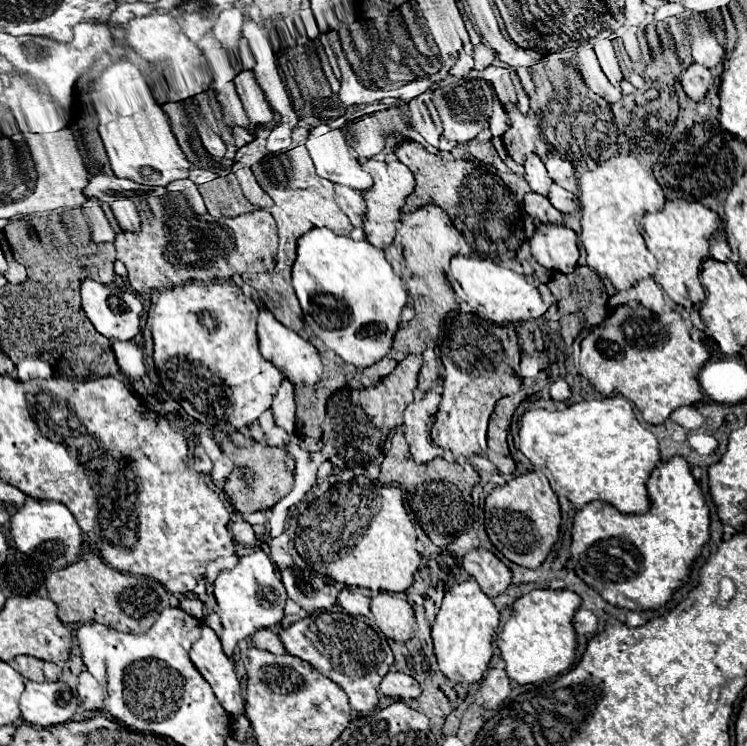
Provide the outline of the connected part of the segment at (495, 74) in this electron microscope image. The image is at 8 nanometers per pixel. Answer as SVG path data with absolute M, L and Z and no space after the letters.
M491 65L485 71L481 71L481 77L493 85L493 89L495 89L495 93L503 105L517 103L517 93L515 93L515 87L511 83L509 69L501 69L501 67Z

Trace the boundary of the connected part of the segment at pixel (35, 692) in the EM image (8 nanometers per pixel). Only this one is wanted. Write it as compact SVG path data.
M25 681L25 691L19 701L21 717L39 727L51 727L67 723L73 719L77 709L77 699L71 687L63 681L55 683L35 683Z

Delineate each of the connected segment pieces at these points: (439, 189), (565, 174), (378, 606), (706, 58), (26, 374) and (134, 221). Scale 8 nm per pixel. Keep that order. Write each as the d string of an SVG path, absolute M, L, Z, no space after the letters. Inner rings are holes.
M405 141L403 145L395 149L395 155L399 157L401 163L405 163L411 169L417 181L415 191L405 201L405 207L403 207L405 213L411 213L429 203L439 205L453 219L453 225L465 237L469 247L473 247L473 251L477 251L481 257L505 263L503 259L507 257L507 253L509 253L509 259L515 255L513 243L515 243L517 231L511 231L509 235L509 217L513 213L519 213L521 207L499 175L495 175L483 165L475 165L469 161L451 159L449 163L443 157L429 153L417 141ZM459 189L461 189L461 197L459 197Z
M549 155L545 157L545 167L549 171L549 177L561 185L563 189L571 191L571 193L577 193L577 179L575 179L575 169L569 161L557 157L557 155Z
M381 591L371 599L371 613L385 637L393 641L409 641L413 637L415 617L405 599L399 599L389 591Z
M703 13L691 15L691 53L695 63L709 69L725 57L725 49L717 43Z
M27 359L17 365L17 379L29 381L29 379L49 379L53 375L51 367L39 359Z
M122 197L111 203L111 209L121 225L123 231L139 231L141 229L141 221L139 221L139 213L137 207L130 198Z

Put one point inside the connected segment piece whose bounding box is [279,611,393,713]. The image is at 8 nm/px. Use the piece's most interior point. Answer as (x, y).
(356, 657)

